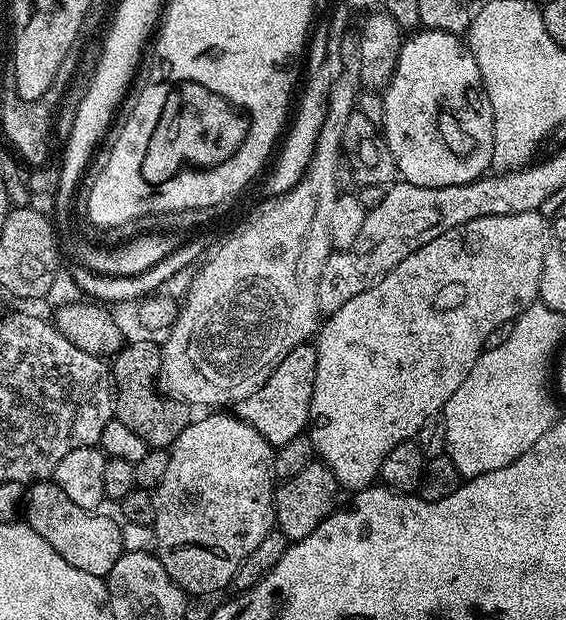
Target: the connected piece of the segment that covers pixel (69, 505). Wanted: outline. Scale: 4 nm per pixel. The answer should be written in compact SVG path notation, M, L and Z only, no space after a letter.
M54 481L30 484L26 488L21 508L22 518L27 526L33 529L33 533L41 533L41 537L45 537L45 541L49 541L49 545L53 545L53 549L57 549L57 553L61 553L61 557L65 557L65 561L69 561L69 565L75 566L76 569L85 569L85 573L105 577L109 573L109 569L113 569L113 565L117 565L117 561L125 550L122 531L124 528L118 522L115 524L109 516L99 514L103 513L98 510L86 511L81 509L81 505L69 501L69 497L65 497L63 490Z

